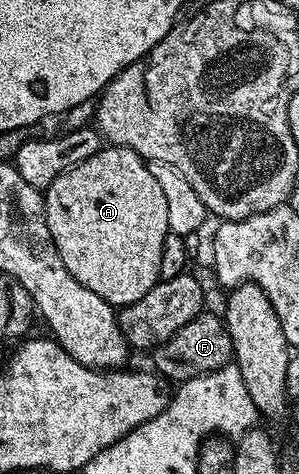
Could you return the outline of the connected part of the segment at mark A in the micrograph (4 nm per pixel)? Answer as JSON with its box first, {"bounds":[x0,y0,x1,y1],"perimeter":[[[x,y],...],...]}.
{"bounds":[43,146,169,306],"perimeter":[[[115,146],[101,147],[100,151],[90,158],[86,158],[86,162],[78,162],[78,166],[66,170],[66,174],[58,174],[58,178],[54,178],[54,182],[43,193],[43,197],[46,226],[50,230],[50,238],[54,242],[54,246],[62,258],[62,266],[66,266],[66,270],[71,276],[79,284],[86,286],[86,290],[94,290],[94,294],[98,294],[98,298],[102,298],[107,304],[127,306],[142,299],[160,280],[162,246],[166,242],[169,233],[168,223],[166,222],[166,197],[162,195],[162,186],[158,186],[154,174],[150,174],[148,164],[134,150]]]}

